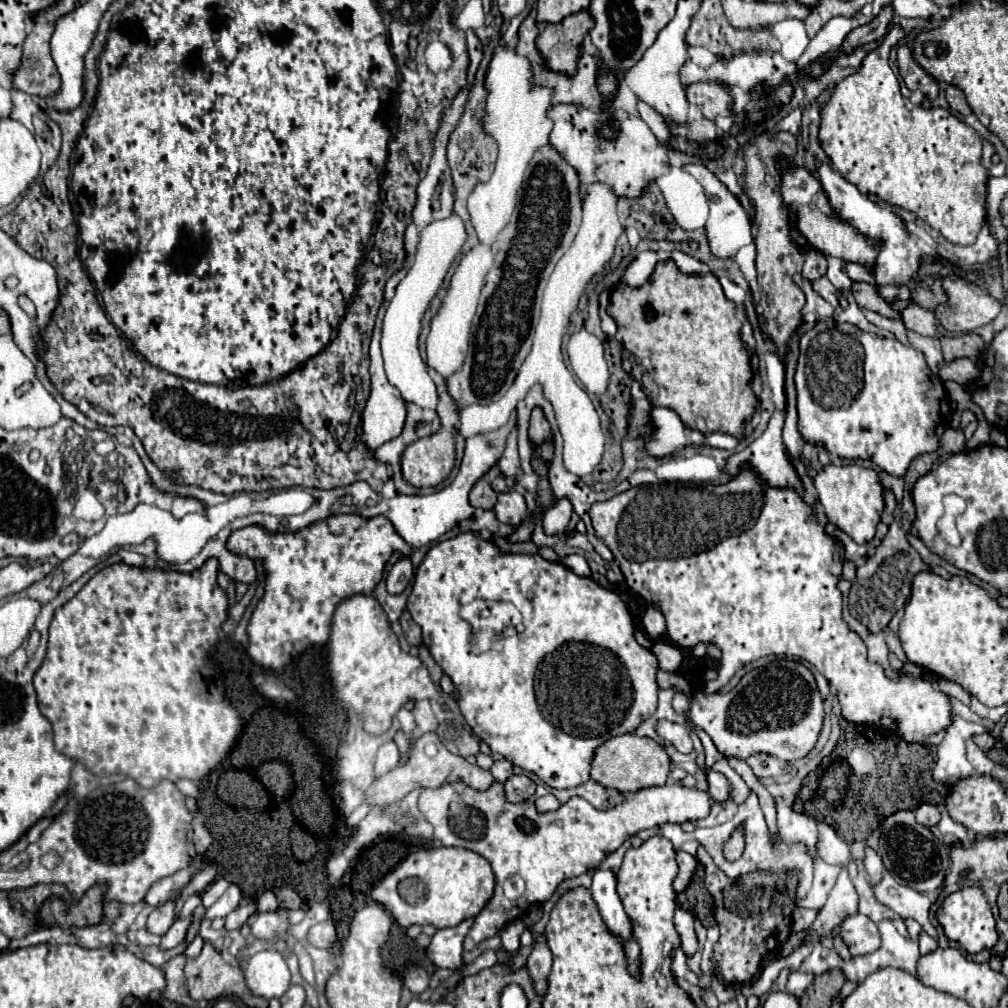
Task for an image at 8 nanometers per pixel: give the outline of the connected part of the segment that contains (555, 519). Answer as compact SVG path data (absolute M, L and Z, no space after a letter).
M558 498L550 508L542 514L542 528L548 536L562 534L570 522L572 516L572 504L568 498Z

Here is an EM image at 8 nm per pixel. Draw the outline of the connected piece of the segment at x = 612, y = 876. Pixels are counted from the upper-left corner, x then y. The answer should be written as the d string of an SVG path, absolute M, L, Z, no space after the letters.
M596 868L594 876L592 876L592 888L590 890L592 890L592 896L598 904L600 916L608 924L610 932L618 934L624 940L624 952L626 952L626 958L630 962L630 970L632 970L632 974L636 974L640 950L632 938L632 926L628 922L628 916L622 908L618 892L616 892L616 872Z

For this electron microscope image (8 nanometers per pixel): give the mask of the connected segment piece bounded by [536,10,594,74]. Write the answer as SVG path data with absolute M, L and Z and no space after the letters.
M588 10L566 16L558 24L546 24L536 40L536 46L546 64L552 70L574 74L582 38L586 36L586 32L592 30L592 24L594 20Z

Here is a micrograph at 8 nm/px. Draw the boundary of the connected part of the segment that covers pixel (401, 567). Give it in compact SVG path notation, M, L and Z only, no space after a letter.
M400 558L388 572L386 576L386 588L390 594L400 594L408 582L412 580L414 576L414 568L412 568L412 562L408 558Z

